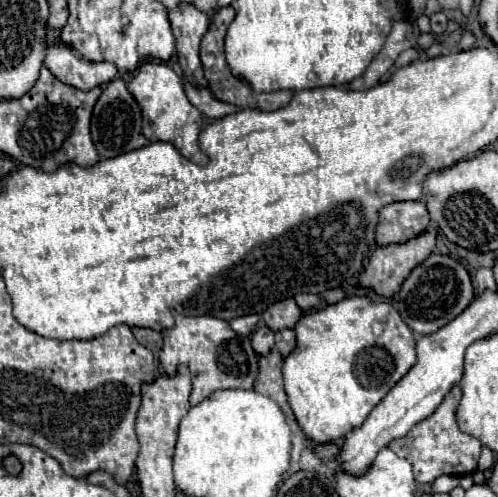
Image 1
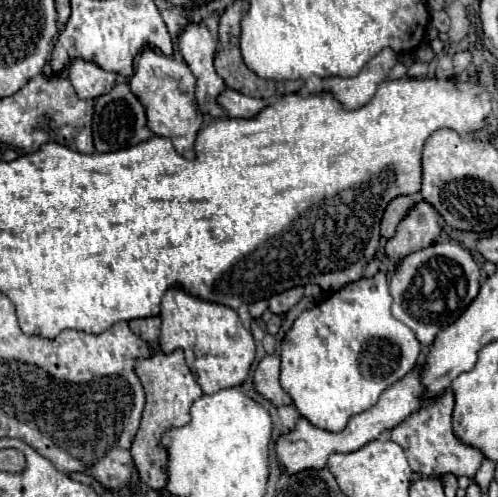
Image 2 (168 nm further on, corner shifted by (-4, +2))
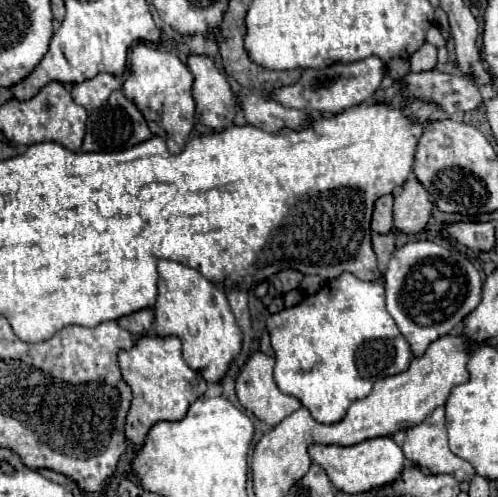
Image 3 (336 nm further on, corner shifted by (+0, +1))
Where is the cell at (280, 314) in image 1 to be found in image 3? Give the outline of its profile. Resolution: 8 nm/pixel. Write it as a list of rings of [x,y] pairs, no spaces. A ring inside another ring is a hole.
[[[280,271],[280,273],[272,279],[272,283],[274,283],[274,289],[276,289],[280,295],[286,295],[286,293],[290,293],[292,289],[298,289],[300,279],[302,279],[302,273],[298,273],[298,271]]]

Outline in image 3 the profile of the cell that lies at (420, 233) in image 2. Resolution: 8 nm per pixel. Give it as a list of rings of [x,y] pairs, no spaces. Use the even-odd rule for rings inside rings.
[[[410,177],[394,199],[394,229],[406,235],[422,233],[432,217],[432,203],[428,191]]]

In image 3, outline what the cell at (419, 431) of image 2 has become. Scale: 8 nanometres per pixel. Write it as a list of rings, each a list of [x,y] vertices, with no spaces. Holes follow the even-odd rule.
[[[438,407],[432,415],[428,415],[420,425],[416,427],[410,427],[410,429],[402,429],[402,431],[396,431],[392,435],[392,439],[398,443],[398,447],[404,451],[404,457],[420,467],[420,469],[426,469],[430,473],[448,473],[452,475],[454,479],[458,481],[470,481],[474,477],[474,467],[456,457],[450,449],[448,449],[448,437],[446,437],[446,423],[444,423],[444,407]]]

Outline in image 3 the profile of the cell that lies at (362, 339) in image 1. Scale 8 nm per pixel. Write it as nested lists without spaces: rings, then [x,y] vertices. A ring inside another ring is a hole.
[[[344,273],[338,279],[326,283],[318,293],[310,295],[292,309],[282,309],[268,317],[268,331],[272,337],[272,349],[276,353],[274,379],[282,393],[300,399],[318,423],[338,423],[354,401],[370,395],[372,385],[378,379],[402,373],[408,369],[412,351],[394,319],[384,307],[384,281],[360,281],[352,273]]]

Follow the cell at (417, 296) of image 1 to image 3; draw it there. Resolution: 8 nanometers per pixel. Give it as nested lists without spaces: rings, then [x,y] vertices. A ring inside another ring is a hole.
[[[410,241],[396,249],[384,279],[386,309],[408,339],[416,357],[422,355],[432,341],[456,333],[462,319],[480,303],[482,295],[482,277],[478,269],[458,251],[440,247],[432,241]]]

